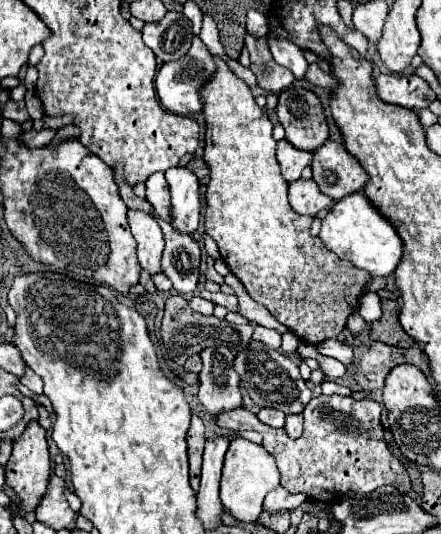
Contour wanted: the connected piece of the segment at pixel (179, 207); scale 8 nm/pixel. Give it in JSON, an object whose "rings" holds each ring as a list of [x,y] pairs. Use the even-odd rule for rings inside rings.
{"rings":[[[175,166],[165,172],[171,190],[173,226],[179,232],[193,234],[201,216],[201,194],[199,178],[187,166]]]}

